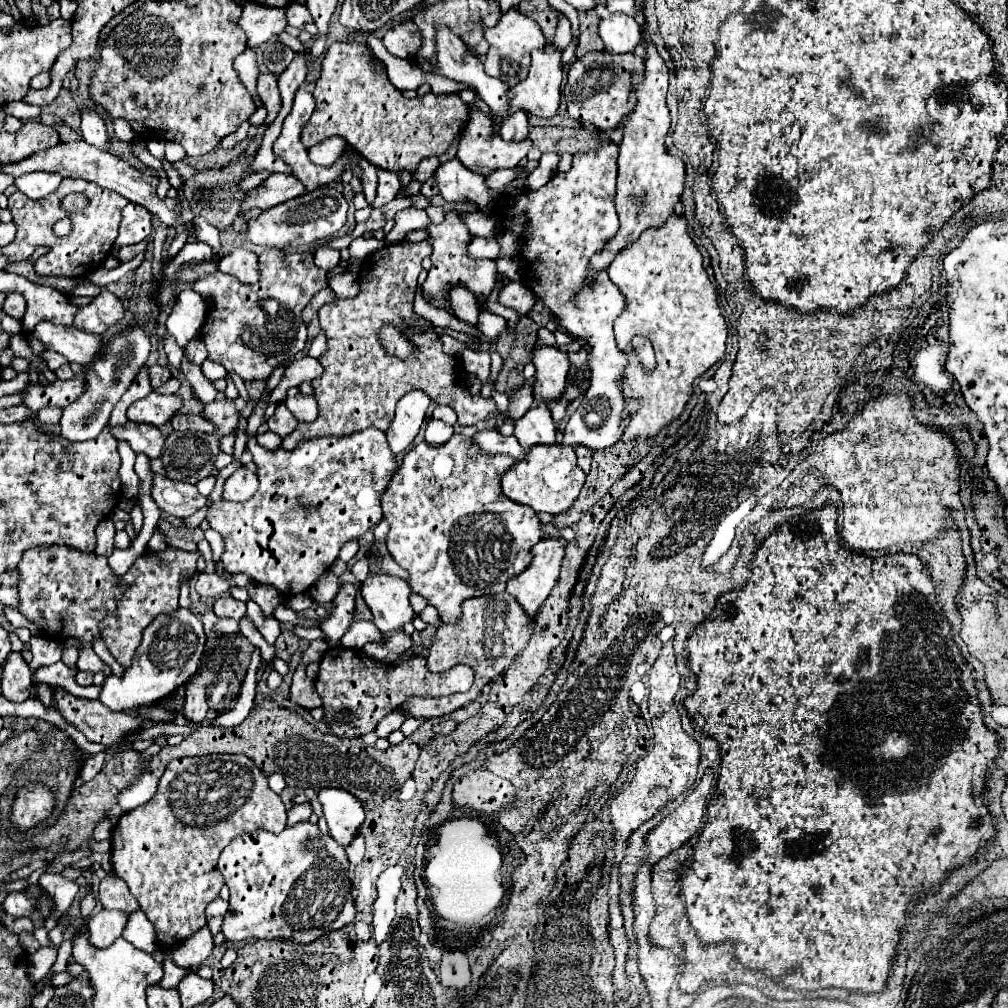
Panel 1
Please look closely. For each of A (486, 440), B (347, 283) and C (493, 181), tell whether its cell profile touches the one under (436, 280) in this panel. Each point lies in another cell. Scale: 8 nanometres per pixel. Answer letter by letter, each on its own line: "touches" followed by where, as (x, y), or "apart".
A: apart
B: apart
C: apart

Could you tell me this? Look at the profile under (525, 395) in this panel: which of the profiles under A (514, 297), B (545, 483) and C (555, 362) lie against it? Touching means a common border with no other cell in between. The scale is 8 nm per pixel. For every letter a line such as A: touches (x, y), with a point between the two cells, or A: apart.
A: apart
B: apart
C: touches (532, 391)

